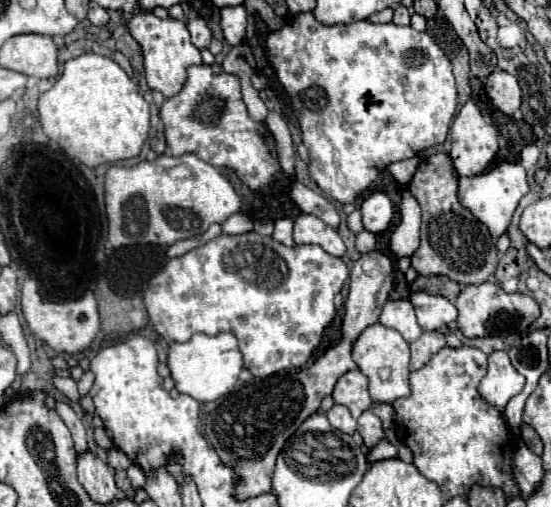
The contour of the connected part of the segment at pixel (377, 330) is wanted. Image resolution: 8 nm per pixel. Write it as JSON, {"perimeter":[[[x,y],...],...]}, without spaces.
{"perimeter":[[[381,323],[367,327],[353,345],[353,359],[369,377],[369,393],[373,401],[393,403],[395,399],[409,395],[409,343],[399,331]]]}

